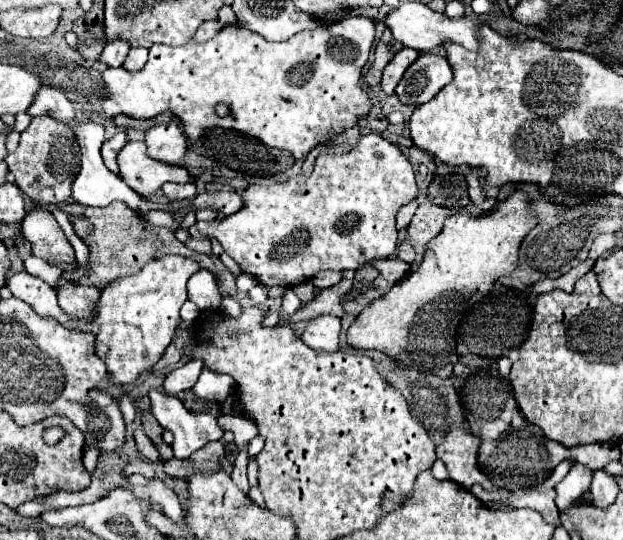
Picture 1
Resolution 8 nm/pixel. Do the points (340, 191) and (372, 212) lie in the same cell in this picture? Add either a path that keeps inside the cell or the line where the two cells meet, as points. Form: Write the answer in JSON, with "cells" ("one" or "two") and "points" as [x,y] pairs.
{"cells":"one","points":[[359,206]]}

